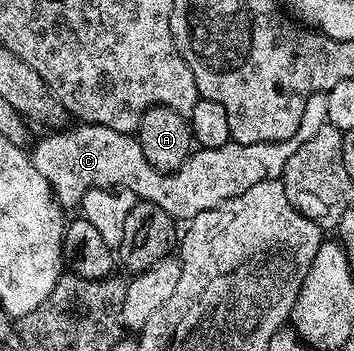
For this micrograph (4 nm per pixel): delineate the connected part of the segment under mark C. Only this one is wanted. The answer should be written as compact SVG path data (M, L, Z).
M327 92L313 93L313 97L305 101L305 113L293 137L280 143L241 145L230 142L217 149L195 149L181 169L166 173L153 169L153 165L145 161L145 153L141 153L141 145L134 134L117 133L117 129L92 123L52 130L44 134L47 136L35 148L30 148L29 154L37 173L51 186L51 194L60 208L78 208L89 189L106 187L132 191L136 200L160 206L176 221L189 221L197 213L205 213L205 209L213 209L226 199L245 193L245 189L261 185L261 181L279 179L285 165L289 165L289 157L328 123L328 113Z

